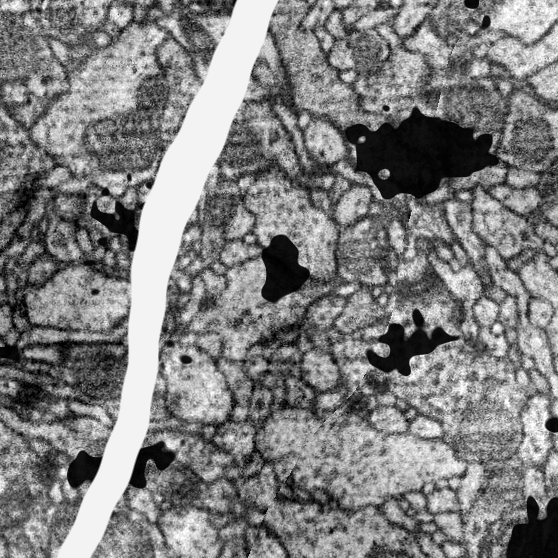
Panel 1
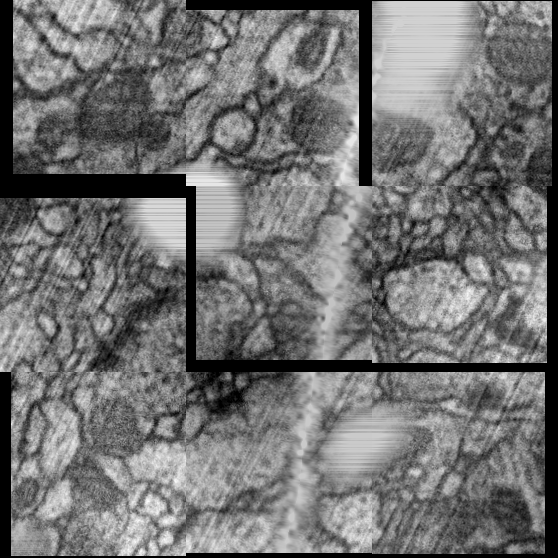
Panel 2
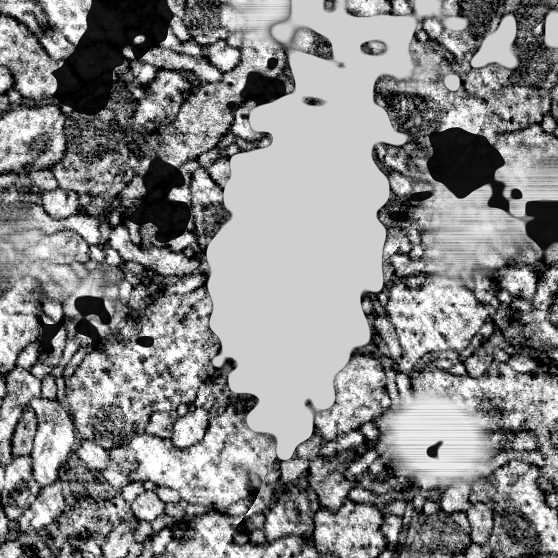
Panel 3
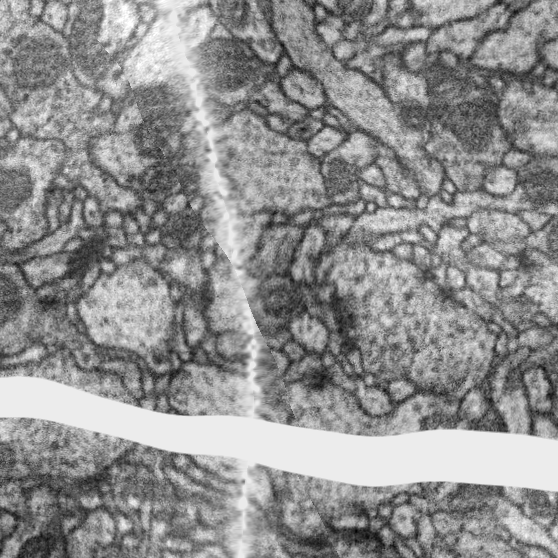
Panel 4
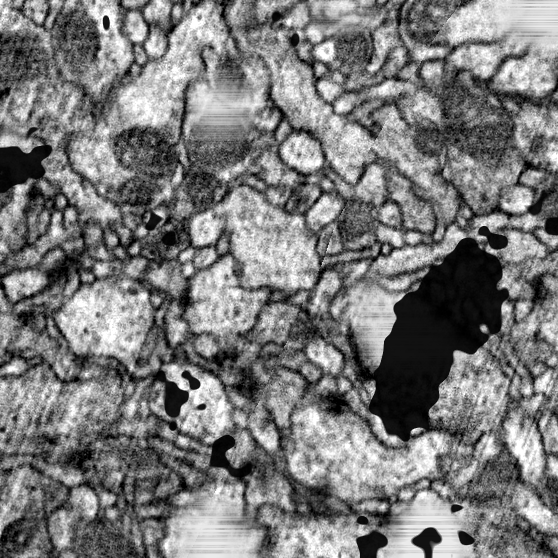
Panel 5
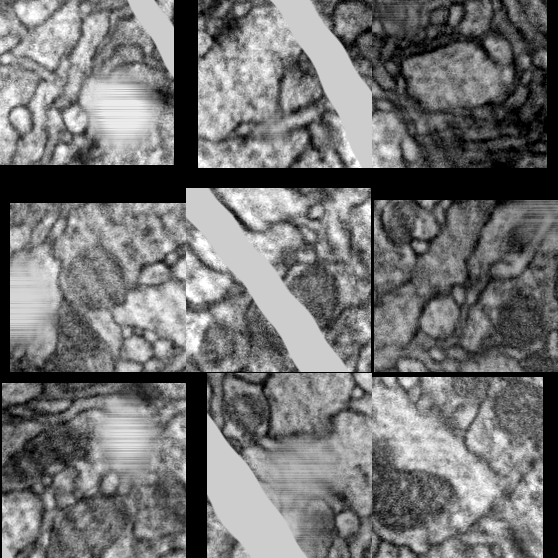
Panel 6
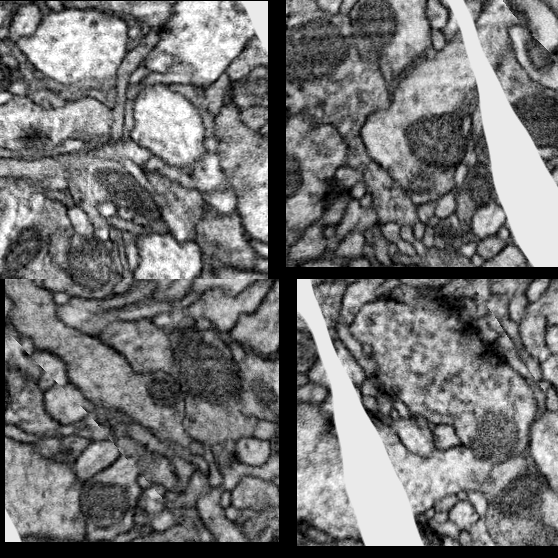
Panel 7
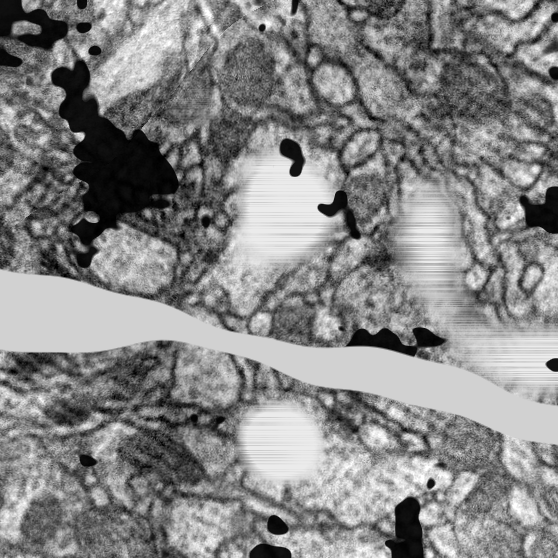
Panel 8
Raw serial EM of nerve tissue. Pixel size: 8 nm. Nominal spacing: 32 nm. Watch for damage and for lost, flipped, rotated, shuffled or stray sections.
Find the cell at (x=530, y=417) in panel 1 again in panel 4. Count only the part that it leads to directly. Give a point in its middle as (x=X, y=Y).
(x=512, y=403)

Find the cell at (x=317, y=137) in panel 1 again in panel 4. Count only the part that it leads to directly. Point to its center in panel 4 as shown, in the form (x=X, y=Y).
(x=299, y=87)

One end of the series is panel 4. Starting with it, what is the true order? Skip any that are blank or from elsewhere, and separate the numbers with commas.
4, 5, 3, 7, 2, 8, 6, 1

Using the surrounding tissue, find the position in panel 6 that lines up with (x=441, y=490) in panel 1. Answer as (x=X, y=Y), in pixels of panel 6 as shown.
(x=137, y=336)

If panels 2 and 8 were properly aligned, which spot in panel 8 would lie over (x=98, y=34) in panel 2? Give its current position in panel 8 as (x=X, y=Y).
(x=492, y=20)

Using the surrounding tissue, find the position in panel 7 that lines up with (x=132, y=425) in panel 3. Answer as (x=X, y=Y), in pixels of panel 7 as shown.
(x=473, y=437)

